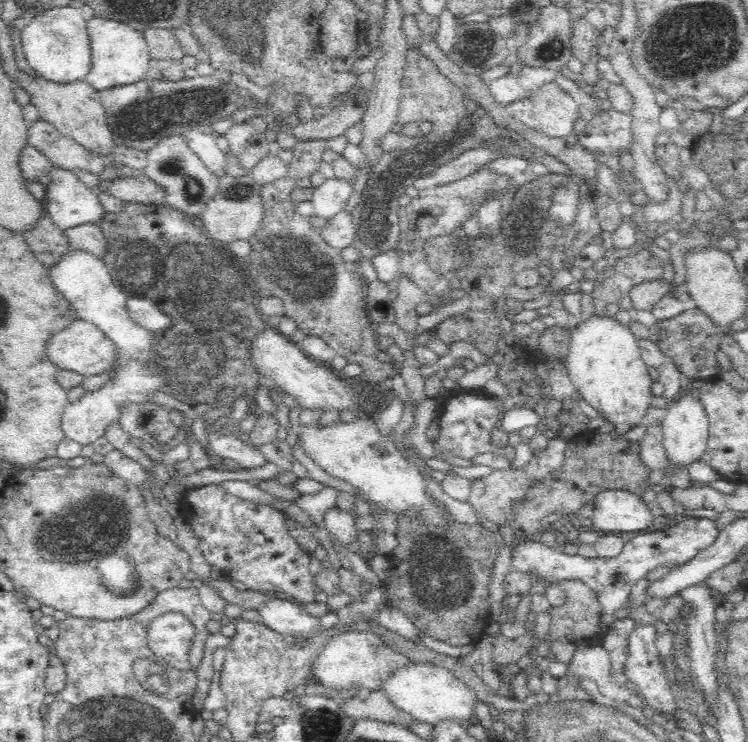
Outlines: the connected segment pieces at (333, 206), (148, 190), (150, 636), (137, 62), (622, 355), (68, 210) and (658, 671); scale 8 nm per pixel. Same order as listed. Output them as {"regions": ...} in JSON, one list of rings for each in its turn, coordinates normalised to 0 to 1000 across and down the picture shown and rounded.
{"regions":[[[[445,239],[436,241],[418,256],[416,276],[418,288],[433,295],[444,294],[447,288],[465,282],[465,270],[471,263],[473,243]]],[[[158,240],[144,255],[162,271],[222,276],[219,252],[203,241]]],[[[225,825],[203,836],[197,848],[197,864],[205,884],[226,903],[254,903],[253,875],[258,868],[259,846],[243,825]]],[[[126,23],[116,30],[116,50],[122,69],[122,92],[112,108],[126,121],[151,120],[194,106],[202,75],[187,42],[163,30]]],[[[797,423],[787,425],[781,427],[774,433],[771,441],[763,446],[763,460],[761,461],[761,470],[758,474],[757,482],[758,500],[761,501],[761,508],[763,509],[765,518],[770,522],[770,527],[773,527],[773,534],[781,536],[794,553],[799,553],[799,558],[805,561],[813,569],[818,569],[821,571],[821,578],[816,582],[816,588],[821,589],[821,594],[825,594],[825,590],[834,589],[840,580],[845,580],[850,571],[856,571],[856,569],[864,569],[864,553],[869,547],[869,536],[870,536],[870,523],[872,523],[872,511],[869,511],[869,505],[866,504],[866,493],[858,485],[856,477],[856,468],[853,468],[853,462],[850,462],[850,451],[844,447],[844,443],[840,438],[833,438],[822,429],[813,427],[799,427]]],[[[70,218],[66,224],[61,224],[61,229],[56,235],[61,235],[67,240],[67,245],[59,248],[61,263],[55,270],[59,288],[63,288],[82,311],[96,307],[96,305],[104,305],[104,302],[115,302],[115,299],[131,301],[131,296],[136,294],[136,286],[140,284],[139,279],[131,271],[126,255],[115,252],[112,247],[104,243],[99,230],[86,229],[82,224]]],[[[860,841],[856,844],[850,844],[841,854],[840,860],[838,860],[838,868],[837,872],[840,875],[838,877],[838,884],[837,884],[837,889],[833,895],[833,908],[853,927],[854,934],[849,933],[849,935],[853,935],[858,943],[861,946],[864,946],[864,949],[866,949],[868,951],[870,951],[876,960],[878,961],[884,961],[884,960],[890,960],[890,965],[894,965],[896,961],[898,961],[900,957],[904,957],[905,954],[905,943],[902,942],[902,938],[896,934],[896,929],[893,929],[893,923],[890,923],[890,912],[885,912],[885,896],[880,895],[880,875],[877,873],[877,863],[880,860],[880,854],[877,854],[877,852],[880,852],[880,846],[876,842],[868,842],[868,841]]]]}

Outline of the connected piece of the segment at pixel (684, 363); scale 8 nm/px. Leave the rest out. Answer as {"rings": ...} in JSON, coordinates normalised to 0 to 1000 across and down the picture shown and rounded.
{"rings":[[[933,414],[920,416],[893,431],[877,433],[868,442],[868,457],[880,465],[892,485],[904,491],[914,512],[945,512],[960,508],[965,496],[957,488],[965,453],[975,449],[969,441],[955,437]]]}

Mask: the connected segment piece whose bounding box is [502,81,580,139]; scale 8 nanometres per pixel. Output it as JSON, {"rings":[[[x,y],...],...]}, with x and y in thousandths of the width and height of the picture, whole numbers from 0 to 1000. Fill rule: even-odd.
{"rings":[[[739,109],[725,121],[717,121],[709,132],[683,137],[671,148],[731,185],[757,187],[775,159],[774,146],[770,136]]]}

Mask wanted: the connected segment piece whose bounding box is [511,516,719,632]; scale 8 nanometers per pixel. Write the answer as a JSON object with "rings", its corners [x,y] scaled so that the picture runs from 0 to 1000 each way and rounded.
{"rings":[[[913,695],[898,701],[901,706],[888,709],[885,717],[853,720],[836,733],[832,747],[824,752],[779,752],[767,747],[762,749],[741,739],[730,737],[711,725],[702,726],[684,741],[684,767],[701,774],[717,774],[722,784],[750,786],[758,782],[781,783],[798,801],[810,825],[805,830],[805,848],[814,850],[822,838],[821,827],[837,814],[845,790],[878,764],[904,764],[932,749],[939,741],[952,736],[960,725],[957,704],[947,698],[921,698]]]}

